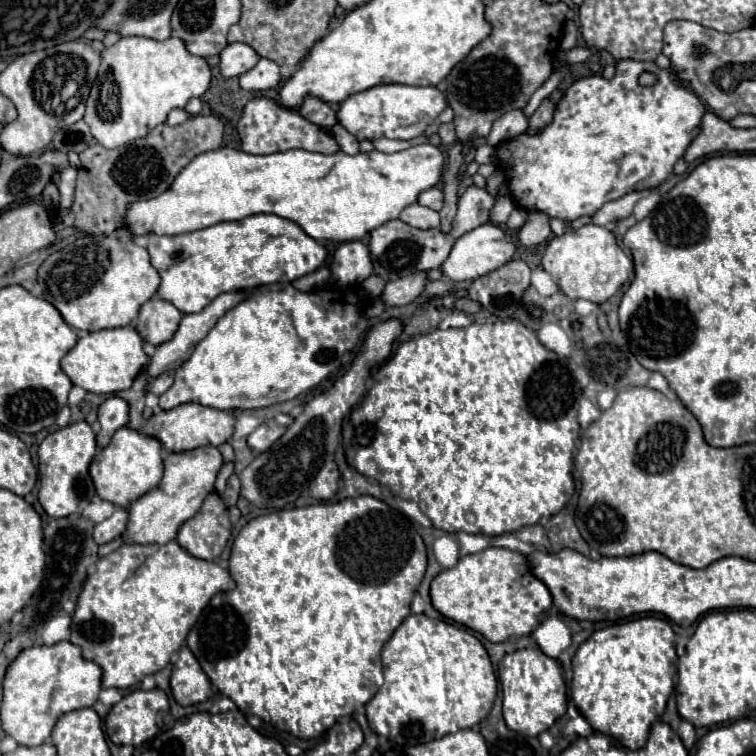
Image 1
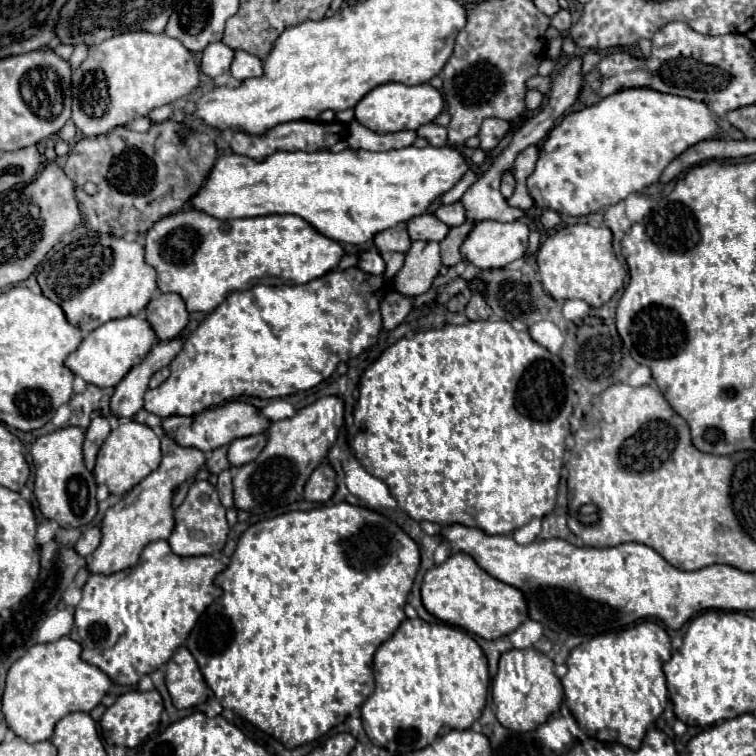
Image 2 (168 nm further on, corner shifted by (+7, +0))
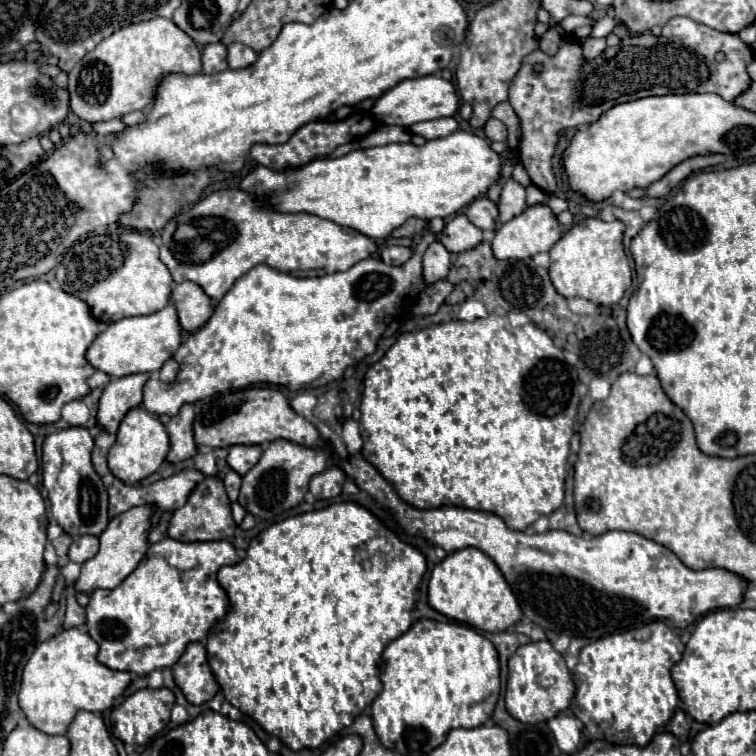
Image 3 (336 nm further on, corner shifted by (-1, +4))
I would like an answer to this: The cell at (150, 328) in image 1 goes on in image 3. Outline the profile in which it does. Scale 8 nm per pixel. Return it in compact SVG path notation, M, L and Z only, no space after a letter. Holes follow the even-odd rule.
M195 282L175 284L171 302L177 306L179 322L181 322L183 330L187 330L187 332L201 328L215 310L213 300Z

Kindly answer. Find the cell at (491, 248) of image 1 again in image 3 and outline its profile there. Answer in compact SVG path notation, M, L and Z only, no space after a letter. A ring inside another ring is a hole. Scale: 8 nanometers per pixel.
M533 204L533 206L527 206L527 210L523 214L505 222L497 230L497 234L493 238L493 254L495 254L495 258L501 258L501 260L531 258L539 252L549 252L551 246L561 238L561 232L563 232L563 228L561 228L557 216L553 214L553 210L547 204Z

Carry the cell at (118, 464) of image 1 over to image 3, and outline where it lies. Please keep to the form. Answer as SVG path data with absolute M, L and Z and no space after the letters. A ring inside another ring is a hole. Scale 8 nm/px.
M133 408L121 420L117 442L109 450L109 470L123 482L129 484L141 482L161 466L167 452L169 452L169 436L159 418L155 414L149 414L145 408Z

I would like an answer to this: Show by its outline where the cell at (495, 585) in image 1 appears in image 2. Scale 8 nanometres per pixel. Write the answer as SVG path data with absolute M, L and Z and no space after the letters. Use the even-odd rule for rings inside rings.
M455 552L447 558L447 562L427 570L421 584L421 596L423 606L435 618L451 626L459 626L467 632L473 632L485 640L497 640L505 634L511 634L529 618L527 600L523 592L489 576L465 552Z

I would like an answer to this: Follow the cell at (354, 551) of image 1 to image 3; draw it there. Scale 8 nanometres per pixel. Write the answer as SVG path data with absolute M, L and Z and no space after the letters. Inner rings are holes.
M353 502L331 504L323 510L305 512L301 516L293 516L279 524L269 526L267 530L263 530L259 536L255 536L251 540L247 556L239 564L223 566L217 574L221 588L227 592L229 608L227 608L225 618L219 620L207 636L207 654L209 654L209 666L225 694L225 700L231 702L235 708L239 708L243 714L257 720L267 734L277 736L291 750L321 746L325 740L333 738L339 730L349 726L381 692L381 678L379 678L381 654L391 640L399 638L401 634L405 634L411 628L415 590L417 590L425 570L427 570L425 556L417 548L401 542L369 510L365 510L363 506L353 504Z

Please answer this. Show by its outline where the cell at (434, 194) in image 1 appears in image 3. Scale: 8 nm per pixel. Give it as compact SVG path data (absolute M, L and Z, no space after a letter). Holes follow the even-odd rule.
M477 198L465 208L465 216L481 230L495 230L499 210L497 210L497 204L493 200Z

